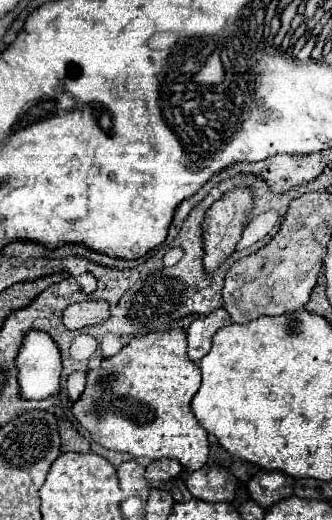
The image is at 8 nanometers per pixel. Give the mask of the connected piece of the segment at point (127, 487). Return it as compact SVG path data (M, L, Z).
M127 460L117 468L121 490L127 494L139 494L145 500L147 492L147 480L145 480L145 466L139 460Z

